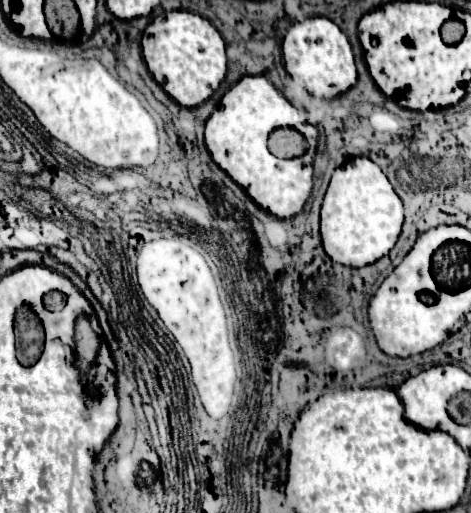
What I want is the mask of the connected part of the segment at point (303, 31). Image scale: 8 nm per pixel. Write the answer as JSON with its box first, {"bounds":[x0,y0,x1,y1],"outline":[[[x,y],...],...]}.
{"bounds":[282,17,358,97],"outline":[[[310,17],[302,23],[294,23],[284,35],[282,55],[288,75],[304,83],[314,97],[338,97],[346,93],[358,79],[350,41],[346,33],[328,17]]]}

